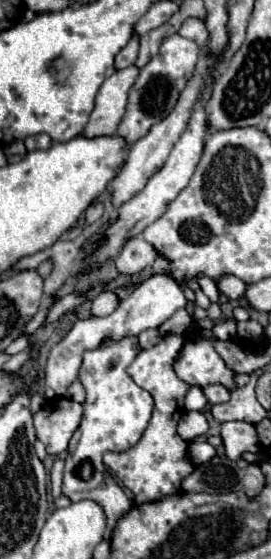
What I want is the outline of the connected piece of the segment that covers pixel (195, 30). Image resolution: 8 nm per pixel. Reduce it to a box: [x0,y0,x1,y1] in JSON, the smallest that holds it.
[179,17,209,47]

